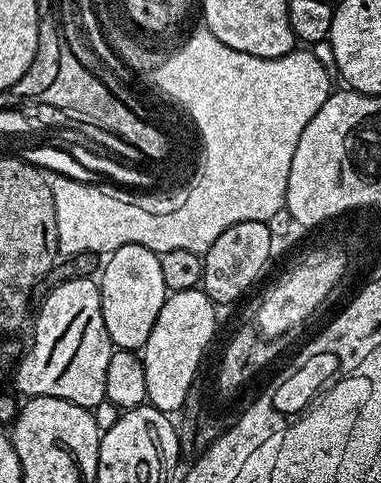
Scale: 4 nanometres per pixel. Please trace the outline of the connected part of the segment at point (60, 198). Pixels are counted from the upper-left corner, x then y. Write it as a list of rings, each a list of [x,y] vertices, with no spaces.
[[[199,29],[160,68],[156,71],[156,83],[165,91],[163,93],[169,100],[182,102],[191,108],[192,113],[196,117],[196,122],[200,123],[200,128],[204,132],[204,140],[208,145],[208,160],[205,164],[205,171],[202,172],[201,179],[194,179],[187,184],[189,195],[186,197],[184,206],[180,206],[179,211],[166,214],[163,209],[147,211],[138,200],[119,199],[116,195],[107,195],[100,187],[91,187],[88,183],[68,183],[64,187],[63,193],[57,194],[56,197],[56,245],[61,256],[64,255],[84,255],[87,251],[93,251],[96,255],[107,257],[112,252],[117,251],[123,243],[141,243],[144,247],[148,247],[154,252],[169,251],[170,249],[190,249],[191,251],[199,251],[201,253],[208,251],[210,245],[214,245],[214,241],[218,241],[218,237],[222,237],[222,233],[226,233],[226,229],[230,225],[234,225],[238,221],[266,221],[270,217],[274,217],[274,213],[278,213],[285,206],[284,198],[286,197],[286,189],[288,188],[288,178],[290,177],[290,161],[294,161],[294,149],[298,149],[298,137],[302,137],[302,129],[306,129],[306,125],[310,125],[310,117],[314,117],[314,113],[318,113],[318,109],[322,109],[322,105],[328,100],[329,95],[334,90],[334,84],[330,76],[329,68],[322,65],[322,61],[318,61],[318,57],[314,57],[311,50],[293,49],[288,55],[283,55],[277,59],[263,59],[262,57],[254,57],[250,53],[242,53],[238,49],[230,49],[230,45],[222,45],[222,41],[218,41],[218,37],[214,37],[206,29]]]

